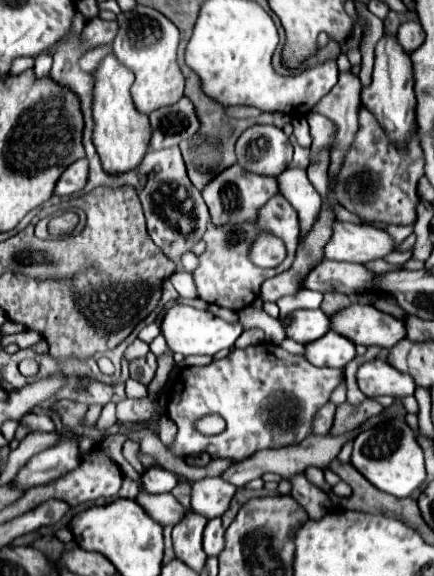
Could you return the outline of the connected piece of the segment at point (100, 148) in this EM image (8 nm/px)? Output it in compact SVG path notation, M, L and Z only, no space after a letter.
M108 54L98 68L94 70L94 90L92 90L92 118L94 118L94 132L92 132L92 142L96 146L96 152L102 160L102 166L108 168L108 172L126 172L132 170L134 166L140 164L140 160L144 158L146 150L148 150L148 140L150 140L150 124L148 124L148 116L138 112L138 108L132 102L130 96L130 86L134 82L134 74L130 72L130 68L126 68L122 62L118 62L118 58L114 54Z

